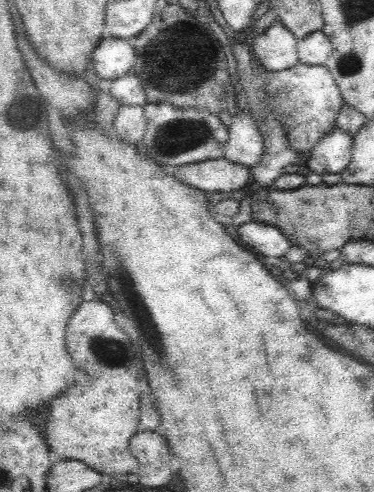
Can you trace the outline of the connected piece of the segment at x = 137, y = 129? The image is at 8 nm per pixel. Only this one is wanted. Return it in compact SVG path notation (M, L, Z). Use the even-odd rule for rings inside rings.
M121 104L112 126L118 139L137 145L144 139L147 129L144 106Z

